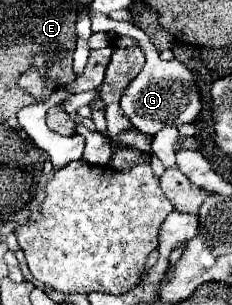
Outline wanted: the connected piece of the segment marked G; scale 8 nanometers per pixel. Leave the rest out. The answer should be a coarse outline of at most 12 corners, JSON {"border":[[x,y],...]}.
{"border":[[140,30],[142,72],[120,108],[146,134],[200,114],[194,74]]}

